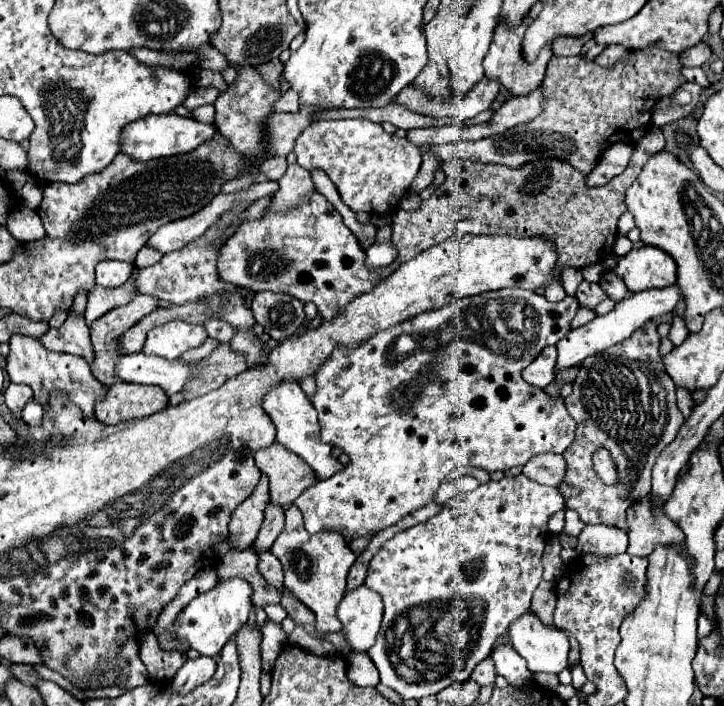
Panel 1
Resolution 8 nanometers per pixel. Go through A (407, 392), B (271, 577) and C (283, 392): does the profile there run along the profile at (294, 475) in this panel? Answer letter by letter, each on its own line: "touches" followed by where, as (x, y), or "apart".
A: touches (303, 490)
B: apart
C: touches (301, 457)

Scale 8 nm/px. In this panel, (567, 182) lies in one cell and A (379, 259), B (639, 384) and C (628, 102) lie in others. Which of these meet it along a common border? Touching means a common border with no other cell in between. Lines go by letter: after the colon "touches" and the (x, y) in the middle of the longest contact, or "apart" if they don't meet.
A: touches (396, 249)
B: apart
C: touches (519, 166)

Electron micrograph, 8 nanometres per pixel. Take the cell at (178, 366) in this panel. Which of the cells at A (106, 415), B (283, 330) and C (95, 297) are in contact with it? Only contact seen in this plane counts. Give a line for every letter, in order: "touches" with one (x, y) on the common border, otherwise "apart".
A: touches (145, 384)
B: apart
C: apart

